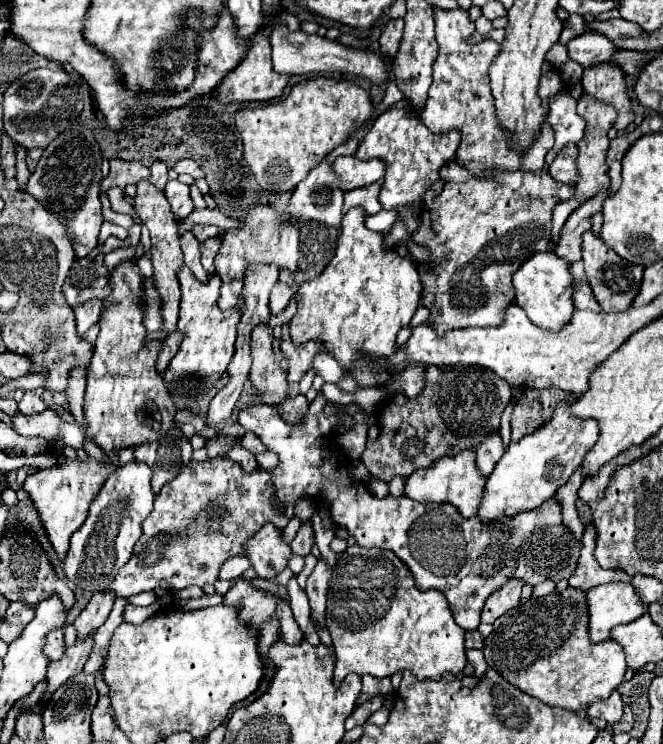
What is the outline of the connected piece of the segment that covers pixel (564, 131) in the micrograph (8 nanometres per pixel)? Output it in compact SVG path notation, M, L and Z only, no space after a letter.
M558 93L554 101L548 103L548 125L554 131L554 147L546 153L546 163L552 163L558 151L566 143L578 143L584 135L584 119L576 115L576 99L570 97L570 93Z

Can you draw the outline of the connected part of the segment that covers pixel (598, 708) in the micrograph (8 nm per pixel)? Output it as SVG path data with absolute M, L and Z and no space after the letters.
M614 691L608 699L602 699L598 703L592 703L586 713L588 713L588 717L602 717L602 719L606 719L612 725L612 723L618 723L620 721L622 707L624 707L624 703L622 703L618 691Z

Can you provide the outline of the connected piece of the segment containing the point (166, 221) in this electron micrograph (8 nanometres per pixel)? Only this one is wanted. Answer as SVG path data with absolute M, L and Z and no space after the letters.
M150 179L138 183L138 193L134 197L134 209L144 221L144 225L150 229L152 237L152 281L154 287L158 287L160 299L162 299L162 331L176 331L176 321L178 321L178 305L180 305L180 285L178 285L178 269L184 265L182 263L182 251L180 251L180 235L178 235L178 225L174 221L174 215L170 211L170 203L166 197L150 183Z

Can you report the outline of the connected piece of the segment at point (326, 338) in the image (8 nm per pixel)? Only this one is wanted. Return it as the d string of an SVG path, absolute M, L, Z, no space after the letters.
M350 209L342 219L342 235L338 239L338 249L326 271L312 281L306 281L298 289L298 311L290 321L290 341L300 345L308 341L322 341L324 349L334 355L338 365L356 379L358 387L380 387L390 375L386 363L376 363L388 359L396 353L396 335L400 329L408 327L418 305L420 305L420 279L412 259L402 259L396 251L384 253L382 233L370 231L364 225L366 215L358 209Z

